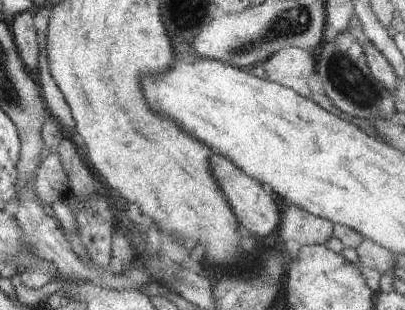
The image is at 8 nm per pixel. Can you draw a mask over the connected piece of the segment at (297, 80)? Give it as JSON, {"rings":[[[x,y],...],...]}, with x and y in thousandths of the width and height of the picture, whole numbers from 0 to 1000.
{"rings":[[[709,152],[684,165],[644,203],[659,235],[659,258],[723,287],[743,313],[770,323],[760,274],[763,245],[778,232],[775,165]]]}

